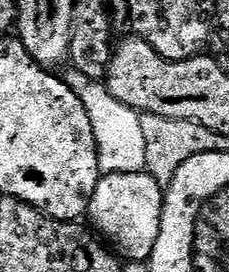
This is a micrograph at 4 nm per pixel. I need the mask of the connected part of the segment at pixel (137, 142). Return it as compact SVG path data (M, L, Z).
M72 64L68 65L66 70L67 72L62 75L64 83L71 88L87 109L102 175L138 173L146 162L146 140L140 113L113 97L106 83L91 80Z

